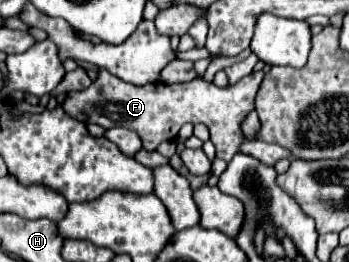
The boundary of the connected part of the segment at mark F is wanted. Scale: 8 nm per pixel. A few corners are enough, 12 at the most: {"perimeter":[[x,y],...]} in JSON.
{"perimeter":[[99,69],[63,111],[139,133],[143,149],[205,123],[217,157],[243,143],[263,71],[235,85],[133,85]]}

